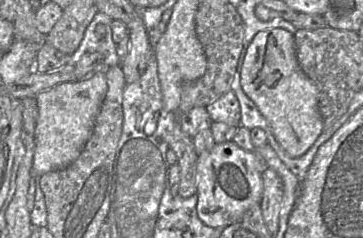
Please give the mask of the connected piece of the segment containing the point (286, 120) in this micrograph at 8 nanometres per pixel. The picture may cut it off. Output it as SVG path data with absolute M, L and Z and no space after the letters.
M276 28L256 34L246 51L240 84L290 157L300 157L311 148L323 130L323 119L318 108L317 87L298 63L292 33Z

